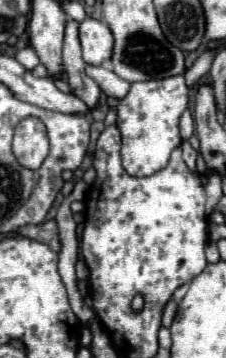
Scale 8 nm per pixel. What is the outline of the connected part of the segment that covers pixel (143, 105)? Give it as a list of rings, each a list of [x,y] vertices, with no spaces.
[[[183,75],[133,83],[129,93],[117,105],[117,127],[123,137],[123,167],[133,177],[147,177],[161,171],[175,147],[181,145],[179,117],[187,109],[189,89]]]

